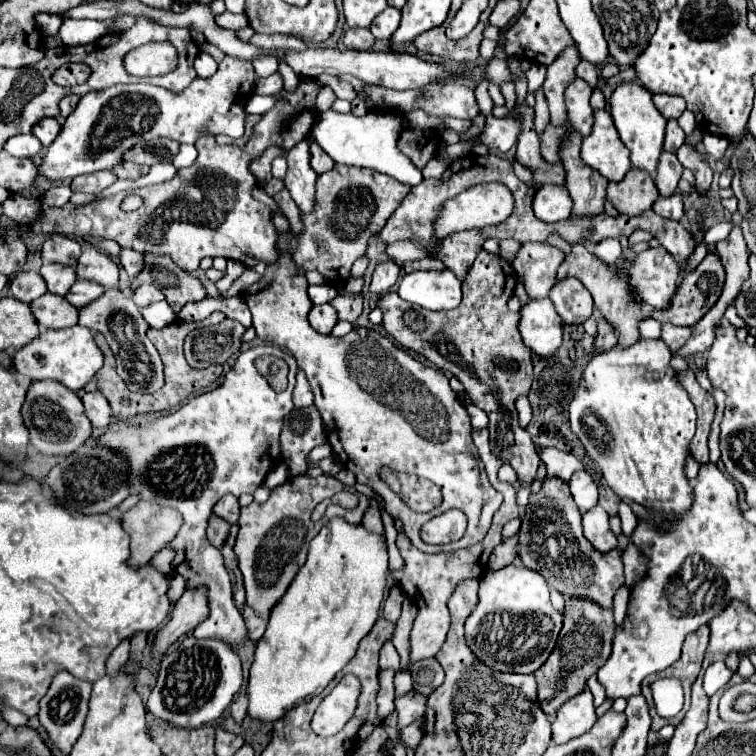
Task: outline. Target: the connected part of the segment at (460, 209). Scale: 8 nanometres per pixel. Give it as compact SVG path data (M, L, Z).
M498 182L478 184L476 188L468 188L464 192L460 192L460 196L456 196L456 198L448 200L448 204L444 204L440 218L436 220L436 238L444 238L450 232L496 226L510 216L512 208L514 208L514 198L512 198L512 192L504 184L498 184Z

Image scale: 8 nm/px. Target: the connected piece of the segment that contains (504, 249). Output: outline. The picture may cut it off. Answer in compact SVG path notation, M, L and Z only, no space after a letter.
M505 239L500 241L500 254L508 260L514 260L514 254L520 250L520 242L514 242L514 239Z

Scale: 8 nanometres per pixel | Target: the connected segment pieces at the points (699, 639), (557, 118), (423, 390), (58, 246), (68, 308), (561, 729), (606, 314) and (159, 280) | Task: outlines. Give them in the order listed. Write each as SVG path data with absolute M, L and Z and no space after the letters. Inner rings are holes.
M700 626L696 632L692 632L692 636L686 636L684 646L682 646L682 656L680 660L676 660L670 668L666 668L662 674L670 674L680 678L682 688L684 688L684 708L678 716L674 718L660 718L656 712L652 712L652 722L674 722L674 720L682 720L684 714L688 712L688 704L690 704L690 686L694 684L700 666L702 666L702 658L704 658L704 650L708 644L708 626Z
M572 44L568 48L564 48L560 52L560 56L554 60L554 64L548 66L548 74L544 80L544 96L548 100L548 108L550 108L550 124L558 124L558 126L566 126L568 122L568 112L566 112L566 104L564 104L564 92L568 88L568 84L572 84L576 80L576 66L580 64L582 56L578 52L578 48Z
M276 242L276 250L278 250L278 258L276 262L266 266L266 274L258 280L258 286L254 290L254 286L248 290L246 296L246 304L252 312L254 318L254 328L260 340L276 344L284 350L288 350L296 362L298 368L304 370L312 392L314 392L314 406L322 416L324 428L326 428L326 438L328 444L332 446L334 456L342 462L342 466L350 472L354 472L356 480L362 484L372 486L382 498L384 498L384 510L392 516L402 520L404 532L410 538L410 542L422 550L422 552L452 552L458 548L468 548L476 542L480 542L484 538L484 532L478 530L480 524L480 510L482 510L482 484L480 484L480 460L478 460L478 452L472 444L470 438L470 418L466 414L466 408L460 404L458 396L452 392L446 374L424 366L422 362L416 362L406 350L398 348L390 338L380 336L376 330L352 330L342 338L334 338L334 336L324 336L318 334L316 330L312 330L312 326L308 324L308 312L312 308L312 302L308 298L308 282L306 282L306 270L300 268L294 258L292 258L292 248L288 252L280 250L280 244ZM380 466L388 466L396 472L406 472L406 474L418 474L430 482L434 482L440 490L442 490L442 504L438 508L434 508L428 514L418 514L412 512L380 478L378 478L378 468ZM446 510L462 510L468 518L468 530L464 534L462 540L458 542L450 542L444 546L432 546L426 544L420 538L420 528L434 516L444 514Z
M52 234L50 238L46 238L44 246L42 246L42 260L44 262L58 262L64 266L76 266L76 260L80 256L80 242L72 240L68 236L62 234Z
M46 292L30 304L38 324L46 328L64 328L78 324L78 310L64 298Z
M586 688L584 692L570 698L558 712L552 722L552 740L556 744L566 744L572 738L588 732L596 722L592 692Z
M574 244L572 252L568 252L566 260L560 264L560 274L558 274L558 280L566 278L566 276L574 276L590 290L590 294L594 298L594 306L600 310L602 318L614 328L614 332L618 336L618 346L632 346L640 338L638 324L644 318L650 318L650 314L646 314L642 310L642 302L638 302L634 298L634 292L628 284L628 268L632 264L634 262L628 262L624 256L620 256L616 264L606 264L606 262L602 264L602 260L596 258L594 252L586 250L582 244Z
M144 256L144 260L146 268L140 274L148 274L148 280L162 290L174 312L180 312L186 302L198 302L206 298L206 288L202 282L182 268L176 268L170 256Z

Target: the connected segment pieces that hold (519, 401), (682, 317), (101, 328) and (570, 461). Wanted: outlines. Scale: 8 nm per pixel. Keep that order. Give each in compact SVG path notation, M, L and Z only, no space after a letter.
M518 396L516 398L516 412L518 412L520 426L526 428L528 422L530 422L530 404L528 404L528 398L526 396Z
M708 252L704 256L704 260L680 282L676 296L672 298L670 308L664 310L664 312L654 310L652 318L660 320L660 322L670 322L670 324L676 324L676 326L694 326L712 308L712 304L718 300L722 286L724 286L724 268L720 264L720 258L718 258L718 254Z
M118 288L106 290L98 300L80 308L80 324L90 328L92 332L104 334L104 338L108 340L108 344L116 356L118 376L126 382L126 386L132 392L152 394L164 386L164 372L162 372L164 366L162 366L160 354L154 348L154 344L150 344L150 340L146 338L146 330L150 326L142 318L140 310L132 302L132 298L124 296Z
M538 448L536 452L540 460L546 464L546 478L560 478L568 482L570 474L582 468L582 462L578 458L558 448Z

